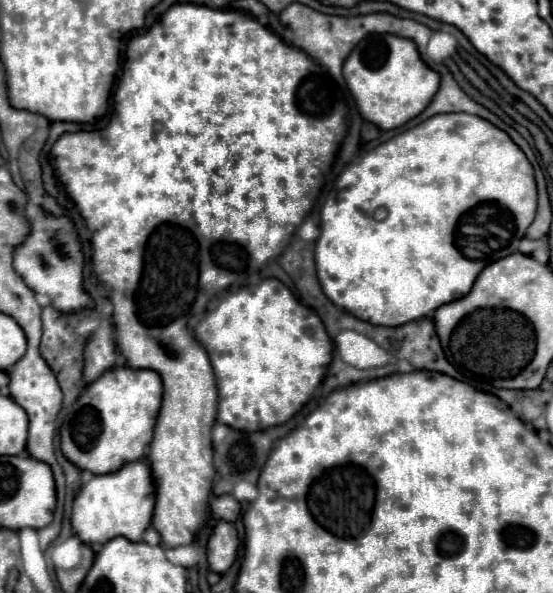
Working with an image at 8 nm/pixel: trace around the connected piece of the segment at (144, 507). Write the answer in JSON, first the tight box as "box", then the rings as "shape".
{"box":[71,459,155,543],"shape":[[[145,459],[125,463],[121,469],[113,473],[93,475],[89,483],[85,483],[75,501],[73,501],[73,517],[71,525],[83,543],[105,543],[113,537],[127,537],[129,541],[141,541],[143,531],[151,523],[151,513],[155,507],[155,479],[151,477],[151,467]]]}

